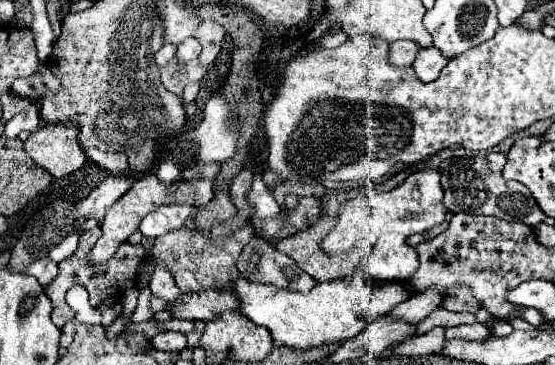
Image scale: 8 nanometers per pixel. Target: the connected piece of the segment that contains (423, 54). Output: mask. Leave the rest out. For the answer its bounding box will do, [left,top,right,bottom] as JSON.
[412,47,446,83]

